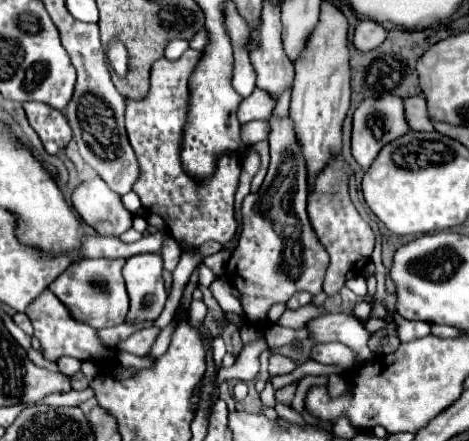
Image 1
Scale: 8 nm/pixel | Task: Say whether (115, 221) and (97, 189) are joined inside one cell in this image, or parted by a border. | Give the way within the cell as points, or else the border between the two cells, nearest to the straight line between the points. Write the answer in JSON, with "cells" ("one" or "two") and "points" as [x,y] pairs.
{"cells":"one","points":[[114,203]]}

